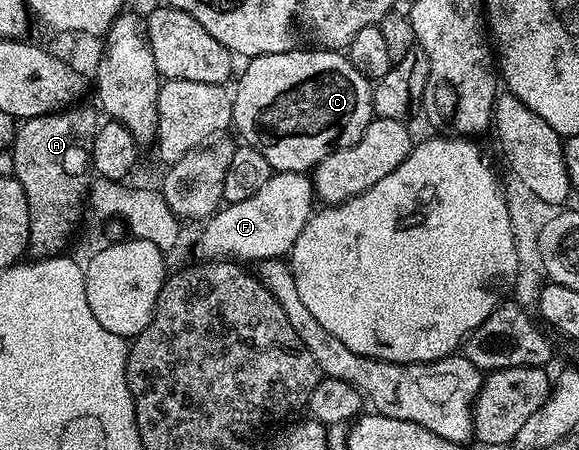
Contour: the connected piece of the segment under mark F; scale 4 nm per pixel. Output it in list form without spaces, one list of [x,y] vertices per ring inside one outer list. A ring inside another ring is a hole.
[[[276,171],[248,200],[228,203],[204,223],[197,246],[205,260],[265,261],[286,257],[315,210],[312,179],[303,172]]]

